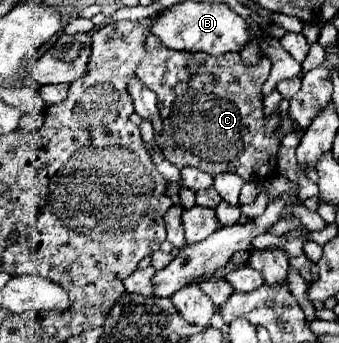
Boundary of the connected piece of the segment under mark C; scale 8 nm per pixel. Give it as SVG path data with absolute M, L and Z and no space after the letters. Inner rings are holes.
M152 42L150 46L152 50L148 50L148 56L136 68L136 76L158 94L158 110L164 130L156 136L156 142L164 150L164 158L172 162L178 170L182 170L184 166L194 166L212 176L230 170L242 176L246 182L274 176L280 144L280 140L274 136L274 130L280 118L278 110L274 112L274 118L264 118L262 106L262 84L270 76L272 60L264 56L258 66L248 66L242 62L238 52L208 58L206 52L178 52L166 48L160 42Z

